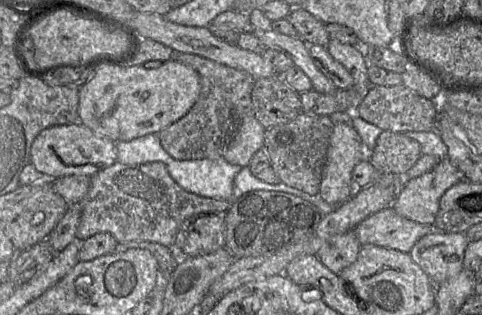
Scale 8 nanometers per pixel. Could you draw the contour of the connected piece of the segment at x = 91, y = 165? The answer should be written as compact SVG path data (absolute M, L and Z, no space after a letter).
M78 120L72 124L42 130L32 144L30 161L50 180L75 175L92 176L117 162L116 143L107 137L96 135Z

